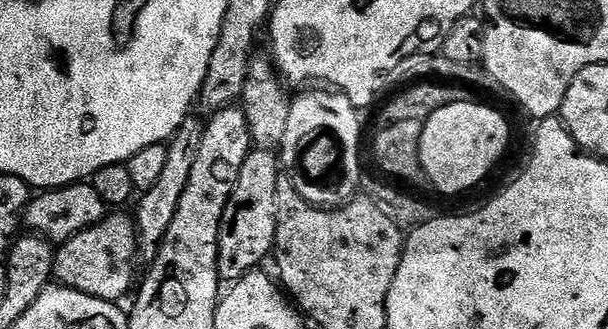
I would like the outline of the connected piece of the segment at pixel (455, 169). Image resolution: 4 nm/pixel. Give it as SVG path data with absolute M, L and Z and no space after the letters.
M475 100L459 101L442 107L442 111L434 111L424 122L422 139L420 140L420 158L424 168L424 176L440 193L464 193L472 189L492 168L496 160L504 153L508 145L508 121L496 109L488 105L476 105Z

